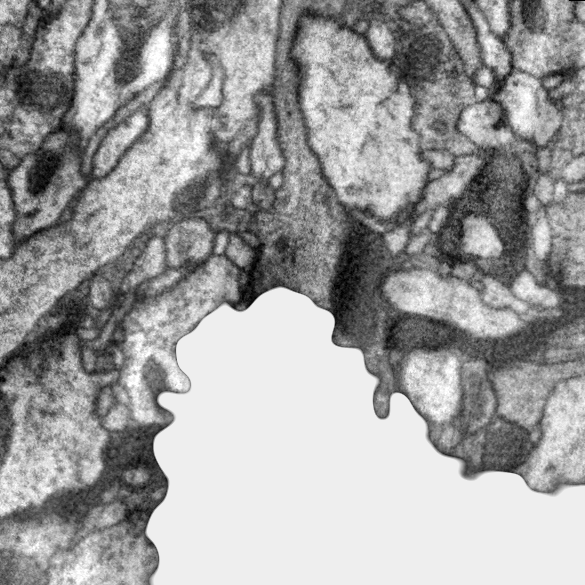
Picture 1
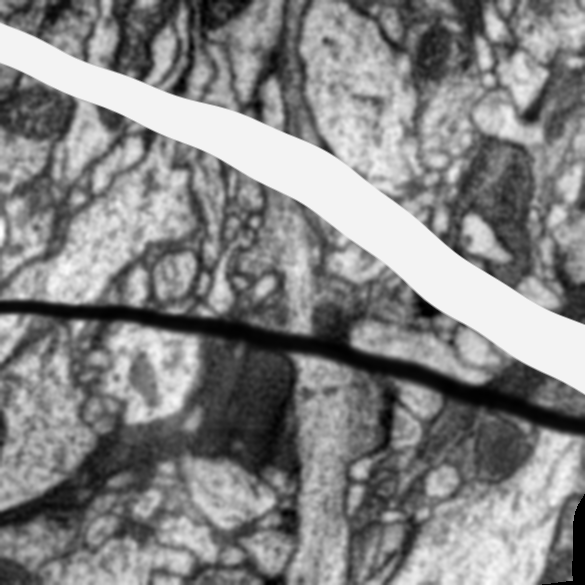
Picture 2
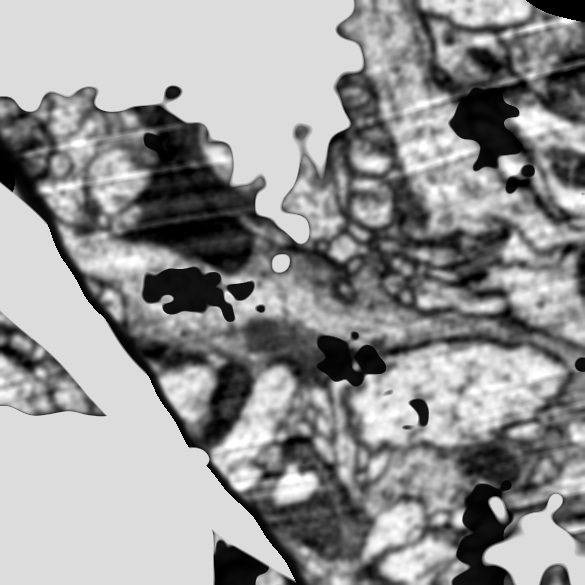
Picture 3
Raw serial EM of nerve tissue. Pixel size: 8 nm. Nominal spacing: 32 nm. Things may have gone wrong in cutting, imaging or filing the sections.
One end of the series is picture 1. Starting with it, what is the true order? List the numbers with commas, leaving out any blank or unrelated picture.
1, 3, 2

